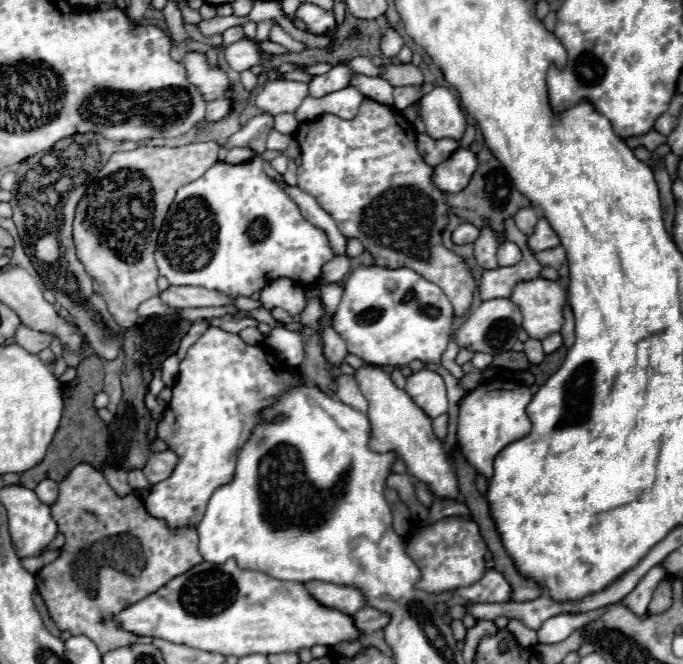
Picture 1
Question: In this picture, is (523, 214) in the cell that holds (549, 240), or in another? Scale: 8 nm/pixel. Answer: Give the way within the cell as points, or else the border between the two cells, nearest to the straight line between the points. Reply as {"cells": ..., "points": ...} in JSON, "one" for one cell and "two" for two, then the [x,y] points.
{"cells":"two","points":[[526,236],[529,236],[531,233],[533,233],[537,221],[539,221],[539,219],[542,216]]}

